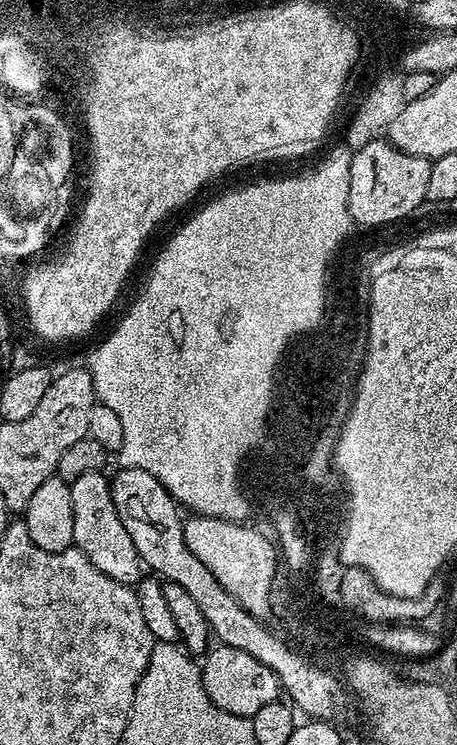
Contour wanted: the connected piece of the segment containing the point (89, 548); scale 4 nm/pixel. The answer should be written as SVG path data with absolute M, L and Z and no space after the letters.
M85 478L71 481L70 503L74 506L74 538L72 543L78 551L86 554L90 566L94 570L102 570L106 578L114 578L114 582L135 586L142 579L142 561L134 550L134 542L130 542L130 534L126 534L126 526L122 526L122 518L118 518L118 510L114 510L112 485L107 479Z

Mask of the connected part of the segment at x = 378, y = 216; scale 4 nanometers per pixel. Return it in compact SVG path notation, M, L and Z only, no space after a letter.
M372 138L364 143L368 144L362 145L360 149L357 147L352 153L348 209L357 225L380 222L383 226L390 226L428 200L426 185L432 161L427 156L406 154L384 138Z

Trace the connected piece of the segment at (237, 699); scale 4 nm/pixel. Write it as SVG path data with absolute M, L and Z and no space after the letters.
M217 643L203 657L200 677L202 686L206 690L210 702L214 702L214 706L218 706L230 714L249 718L258 714L258 710L262 710L262 706L266 706L266 702L277 700L282 692L279 678L266 666L262 666L262 662L258 662L258 658L246 654L246 650L238 650L234 646L226 646L222 643Z

